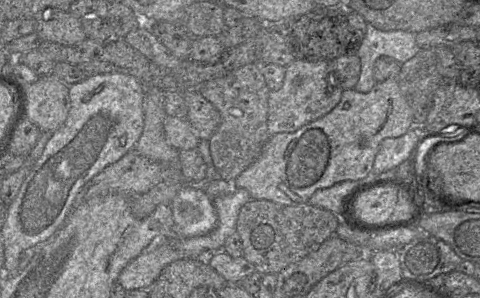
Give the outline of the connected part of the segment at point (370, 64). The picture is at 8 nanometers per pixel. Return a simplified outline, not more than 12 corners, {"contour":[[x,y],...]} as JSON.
{"contour":[[367,24],[358,50],[361,72],[355,90],[377,83],[379,57],[401,65],[420,50],[416,34],[381,31]]}

